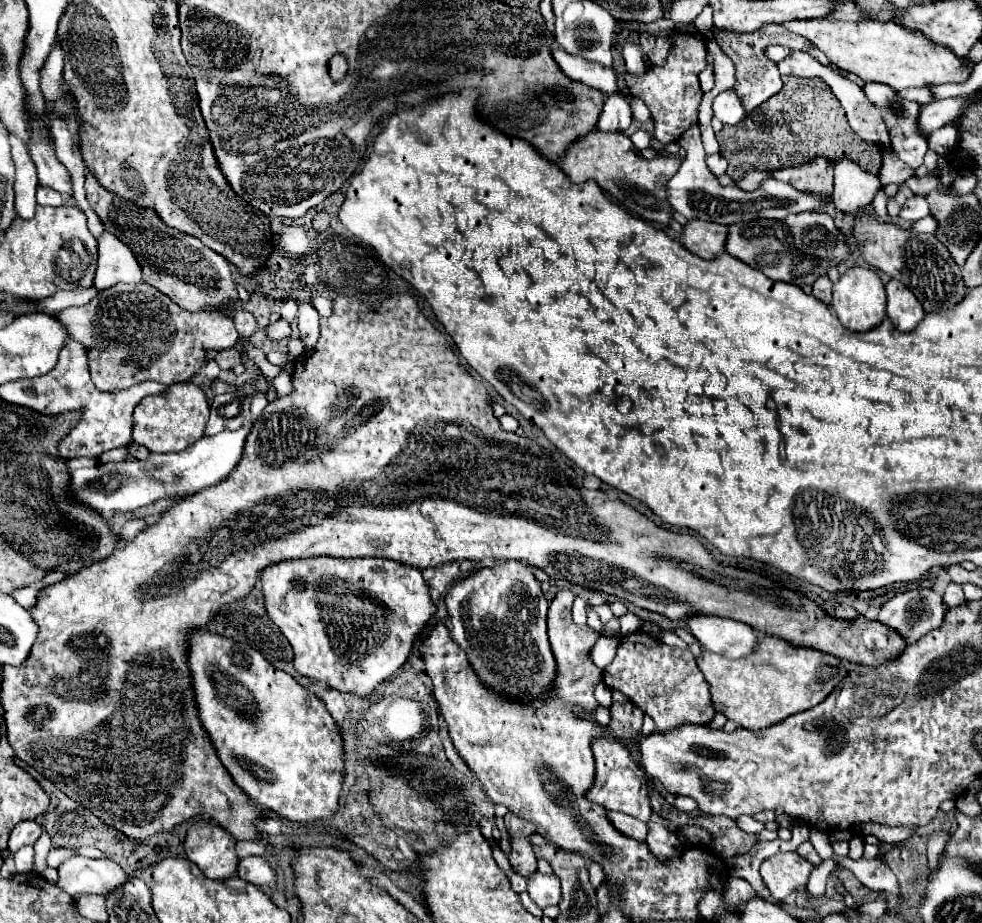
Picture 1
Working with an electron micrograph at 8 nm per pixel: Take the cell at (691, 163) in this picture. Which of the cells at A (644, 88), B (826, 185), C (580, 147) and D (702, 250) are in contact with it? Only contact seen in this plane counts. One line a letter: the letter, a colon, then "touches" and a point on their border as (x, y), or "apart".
A: touches (686, 131)
B: touches (799, 188)
C: touches (666, 186)
D: touches (709, 221)

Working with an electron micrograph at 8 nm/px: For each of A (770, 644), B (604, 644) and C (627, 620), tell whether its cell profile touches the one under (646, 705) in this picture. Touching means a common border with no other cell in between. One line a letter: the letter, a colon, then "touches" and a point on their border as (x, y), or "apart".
A: touches (707, 684)
B: touches (614, 655)
C: touches (630, 632)

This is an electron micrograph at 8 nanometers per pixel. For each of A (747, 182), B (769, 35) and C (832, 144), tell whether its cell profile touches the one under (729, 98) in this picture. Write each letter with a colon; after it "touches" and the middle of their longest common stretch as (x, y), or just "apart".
A: apart
B: touches (740, 100)
C: touches (738, 123)

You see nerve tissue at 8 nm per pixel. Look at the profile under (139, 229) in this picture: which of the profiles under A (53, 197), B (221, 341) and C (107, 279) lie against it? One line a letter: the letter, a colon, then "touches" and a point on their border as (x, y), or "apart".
A: apart
B: touches (170, 298)
C: touches (130, 250)

